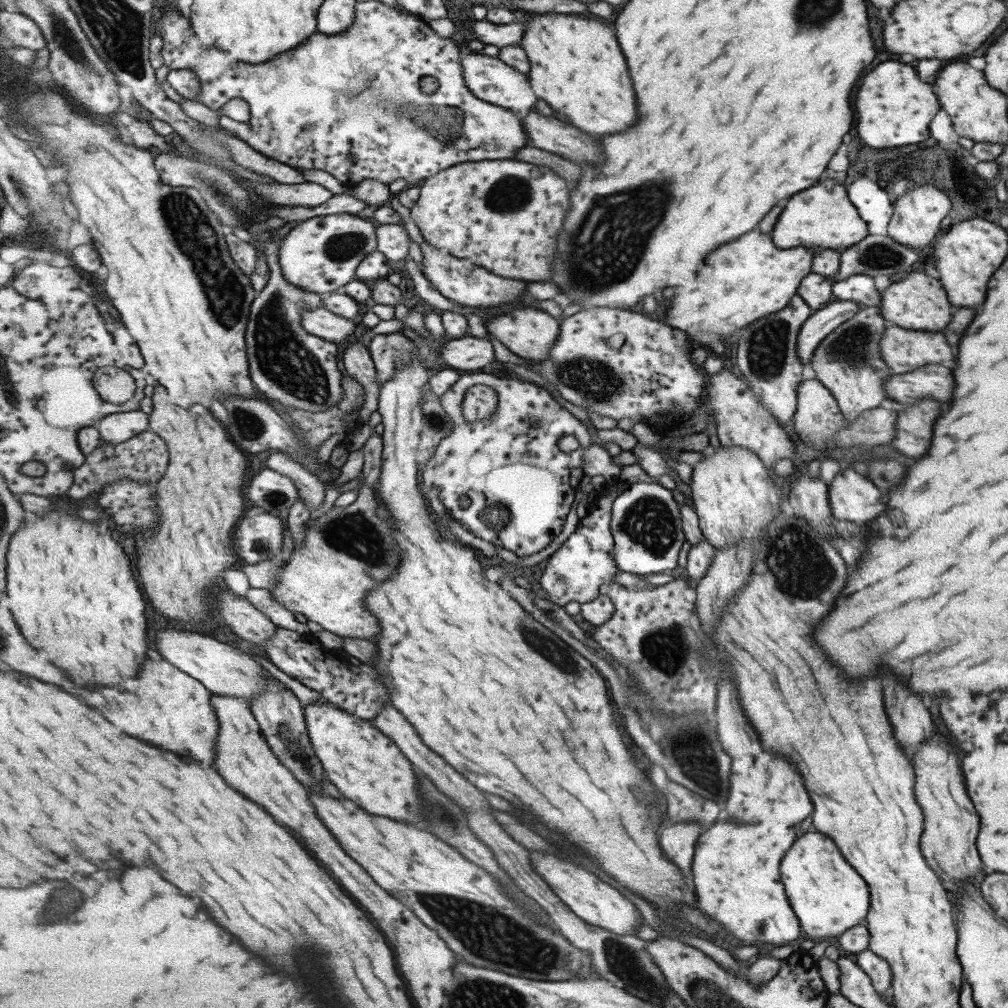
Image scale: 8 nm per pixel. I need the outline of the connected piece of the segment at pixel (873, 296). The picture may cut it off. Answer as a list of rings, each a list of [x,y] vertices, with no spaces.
[[[850,274],[843,280],[830,283],[834,300],[852,300],[858,305],[876,307],[879,294],[873,286],[873,277],[862,274]]]

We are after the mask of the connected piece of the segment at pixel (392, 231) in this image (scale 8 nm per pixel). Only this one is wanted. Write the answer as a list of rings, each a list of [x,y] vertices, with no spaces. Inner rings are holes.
[[[378,224],[375,234],[379,252],[383,252],[392,261],[407,260],[411,246],[407,229],[403,229],[399,224]]]

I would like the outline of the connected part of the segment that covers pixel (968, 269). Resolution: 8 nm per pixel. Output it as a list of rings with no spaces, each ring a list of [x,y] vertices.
[[[973,217],[957,224],[952,224],[944,231],[939,230],[933,240],[933,252],[935,258],[934,269],[939,272],[938,281],[945,291],[947,300],[953,306],[979,306],[985,300],[985,284],[989,274],[1003,262],[1007,256],[1007,232],[999,228],[997,224],[981,217]]]

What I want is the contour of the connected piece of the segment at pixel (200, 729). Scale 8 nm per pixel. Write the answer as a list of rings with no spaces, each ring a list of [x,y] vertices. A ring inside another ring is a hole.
[[[147,658],[143,662],[143,670],[139,672],[135,692],[137,696],[145,696],[141,698],[141,710],[135,708],[129,710],[131,714],[115,714],[115,708],[111,708],[111,722],[131,736],[139,736],[151,744],[163,744],[159,748],[179,752],[181,756],[193,756],[203,764],[213,764],[220,724],[212,704],[212,692],[202,681],[167,660]]]

